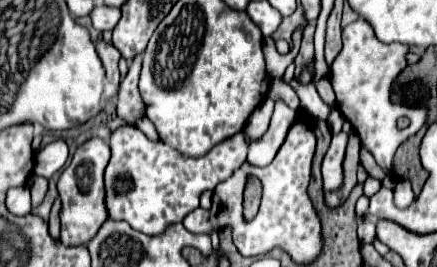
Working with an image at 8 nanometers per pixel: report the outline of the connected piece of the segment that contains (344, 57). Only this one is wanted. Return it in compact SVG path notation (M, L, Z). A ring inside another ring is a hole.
M357 19L355 23L347 25L343 29L343 49L337 55L337 59L331 65L331 85L337 95L337 109L343 113L347 121L351 121L353 129L361 137L361 147L367 149L379 167L391 167L393 155L403 141L403 135L399 137L397 119L405 113L401 105L393 105L389 99L391 83L399 75L399 71L405 69L407 61L407 47L401 43L381 43L371 25L363 23L363 19Z

